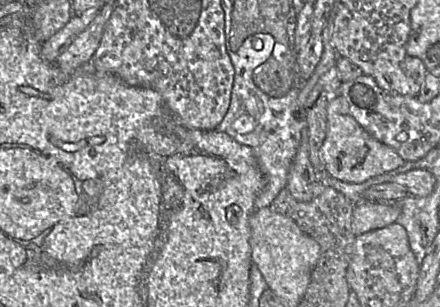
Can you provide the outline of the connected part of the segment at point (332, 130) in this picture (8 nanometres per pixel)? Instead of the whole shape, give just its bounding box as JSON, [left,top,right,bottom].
[320,95,406,183]

